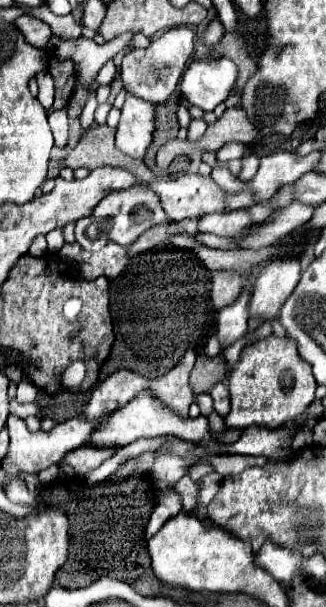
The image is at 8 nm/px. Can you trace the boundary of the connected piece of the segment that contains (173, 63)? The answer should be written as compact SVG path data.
M181 26L181 28L167 30L161 36L153 38L149 48L127 52L123 56L123 64L121 64L121 78L123 78L125 90L129 90L131 94L135 94L143 100L163 104L175 92L177 82L187 66L187 60L191 58L193 48L195 48L193 30L187 26Z

